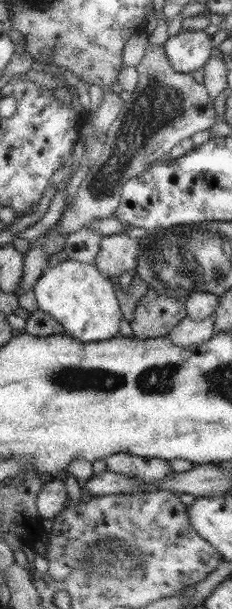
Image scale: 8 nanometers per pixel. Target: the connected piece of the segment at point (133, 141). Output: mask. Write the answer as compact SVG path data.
M146 45L144 50L143 57L135 65L138 75L136 86L130 93L130 98L123 102L109 131L107 131L105 143L99 151L99 159L95 159L89 172L87 172L87 178L81 182L71 206L64 208L59 221L54 224L53 228L60 234L69 235L86 227L86 223L91 220L111 218L119 205L119 201L121 201L123 184L133 177L139 177L143 171L147 171L147 166L160 159L164 153L169 153L171 147L177 146L183 139L191 138L193 133L209 130L215 123L215 111L206 87L195 82L191 74L173 71L162 45Z

